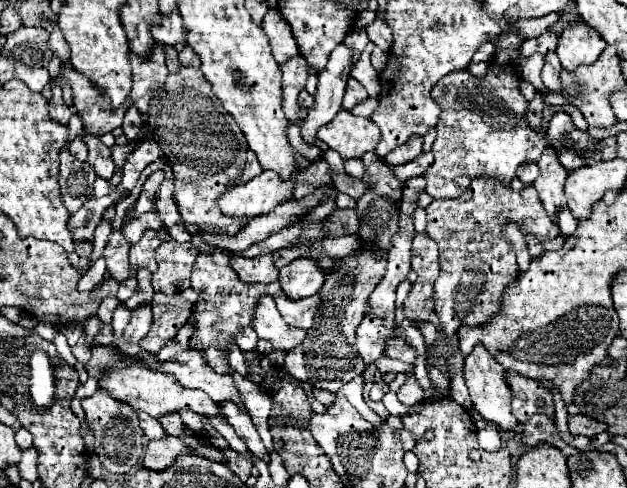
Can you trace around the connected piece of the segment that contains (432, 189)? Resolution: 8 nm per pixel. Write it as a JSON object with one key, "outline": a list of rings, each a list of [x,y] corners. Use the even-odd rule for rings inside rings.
{"outline":[[[490,62],[488,74],[484,78],[474,78],[468,70],[450,72],[444,76],[434,88],[432,98],[438,102],[442,110],[442,122],[436,124],[438,136],[432,146],[434,150],[434,162],[426,170],[426,192],[432,198],[454,198],[468,190],[470,182],[474,178],[494,178],[502,186],[510,188],[510,182],[516,178],[516,168],[524,162],[538,162],[542,156],[542,150],[548,146],[544,134],[534,132],[522,116],[522,106],[526,106],[526,98],[518,90],[518,70],[516,66],[500,66],[496,62]]]}

